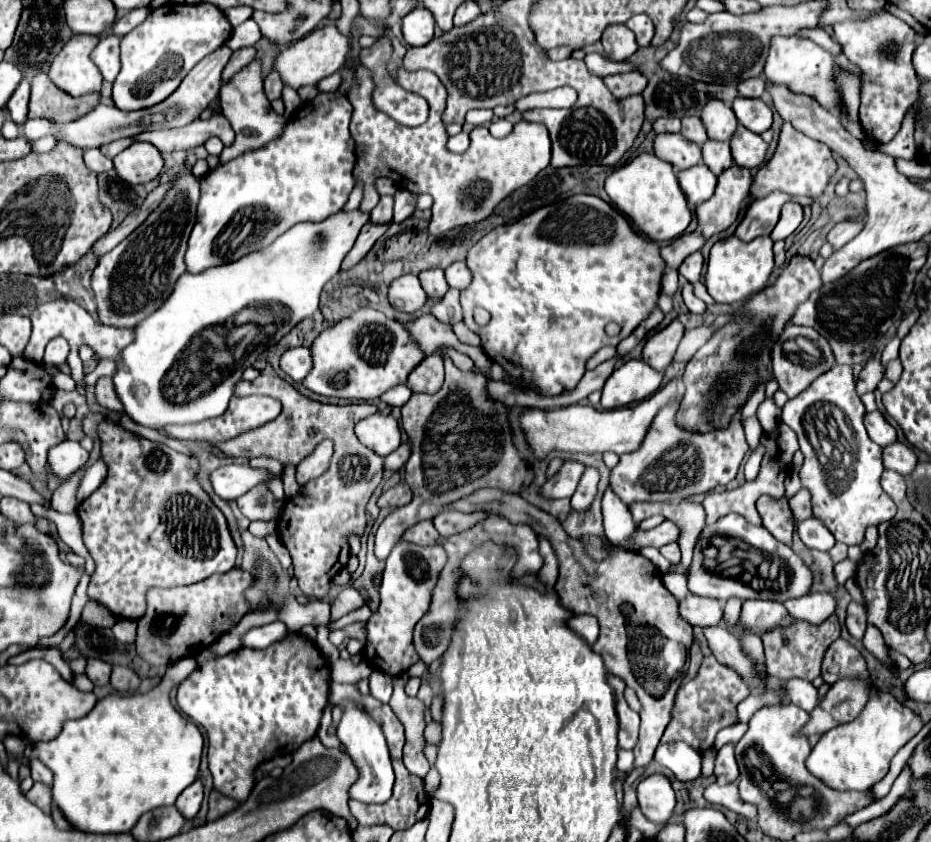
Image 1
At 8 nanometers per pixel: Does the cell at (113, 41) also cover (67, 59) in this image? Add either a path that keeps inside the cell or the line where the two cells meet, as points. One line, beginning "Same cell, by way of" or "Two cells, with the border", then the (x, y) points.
Two cells, with the border (99, 37), (98, 45), (91, 53), (91, 59), (100, 69), (103, 80)

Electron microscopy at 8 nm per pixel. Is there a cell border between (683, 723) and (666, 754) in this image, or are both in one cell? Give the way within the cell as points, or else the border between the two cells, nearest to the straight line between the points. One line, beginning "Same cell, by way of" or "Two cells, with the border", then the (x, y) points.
Two cells, with the border (661, 743), (685, 742), (688, 746), (694, 748), (698, 754), (701, 754), (702, 758)

